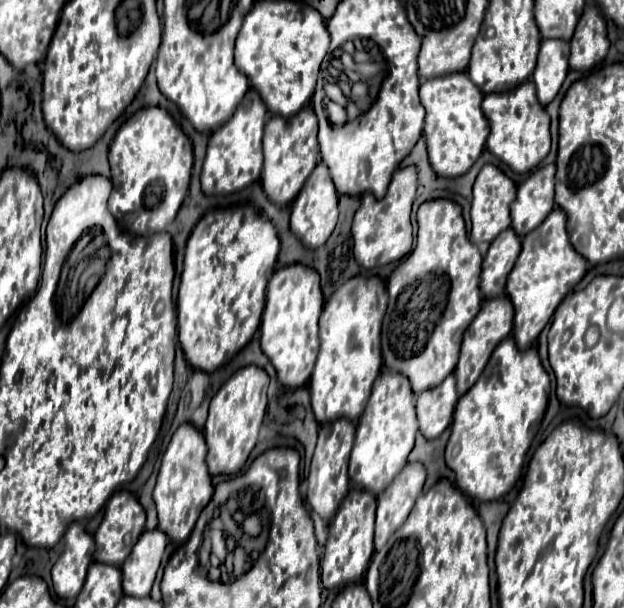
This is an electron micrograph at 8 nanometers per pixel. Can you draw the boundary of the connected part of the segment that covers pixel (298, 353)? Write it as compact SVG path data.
M293 264L279 268L271 276L271 290L267 288L267 304L261 320L261 350L277 370L277 380L283 390L293 392L307 386L317 352L319 352L319 316L323 310L323 294L319 274L313 268Z

